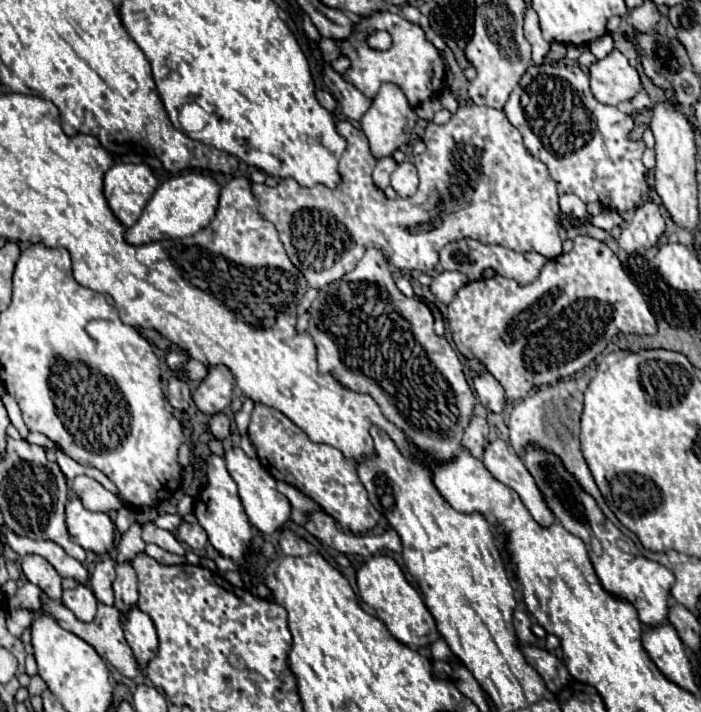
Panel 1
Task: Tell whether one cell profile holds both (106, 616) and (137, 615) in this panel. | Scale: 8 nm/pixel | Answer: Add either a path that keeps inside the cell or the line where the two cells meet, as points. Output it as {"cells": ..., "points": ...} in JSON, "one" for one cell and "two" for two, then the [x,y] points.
{"cells":"two","points":[[122,620],[124,636],[138,661],[140,670]]}

